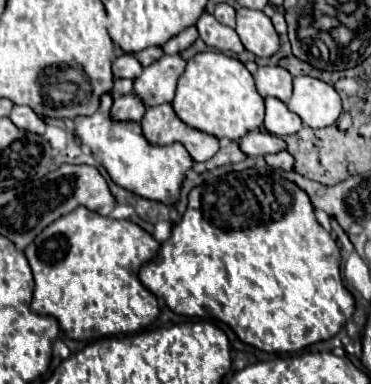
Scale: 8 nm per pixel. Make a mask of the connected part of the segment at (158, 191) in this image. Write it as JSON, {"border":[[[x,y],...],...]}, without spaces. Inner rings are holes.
{"border":[[[103,94],[101,106],[93,116],[75,118],[77,126],[75,134],[77,138],[81,138],[81,144],[91,148],[91,152],[101,160],[103,168],[117,186],[133,194],[139,194],[147,200],[177,204],[185,174],[193,166],[193,158],[185,150],[185,146],[183,144],[151,146],[143,138],[141,126],[137,122],[109,122],[109,106],[111,96]]]}

